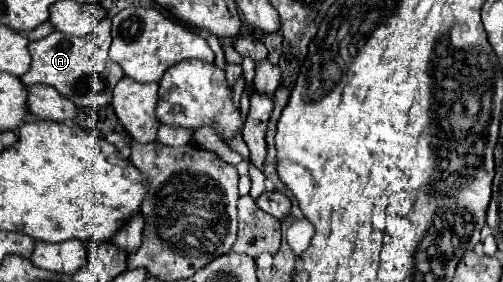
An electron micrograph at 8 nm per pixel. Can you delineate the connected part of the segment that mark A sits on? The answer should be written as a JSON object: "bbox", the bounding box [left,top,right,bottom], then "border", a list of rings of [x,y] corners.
{"bbox":[21,20,123,108],"border":[[[103,20],[97,24],[97,28],[91,32],[91,36],[69,36],[63,32],[53,32],[41,40],[35,40],[29,44],[29,54],[31,54],[31,68],[27,74],[21,76],[21,82],[31,86],[31,84],[47,84],[53,86],[61,96],[73,100],[79,108],[81,106],[109,106],[111,102],[111,92],[115,84],[123,78],[123,70],[119,64],[115,64],[109,56],[107,50],[111,46],[111,20]]]}

